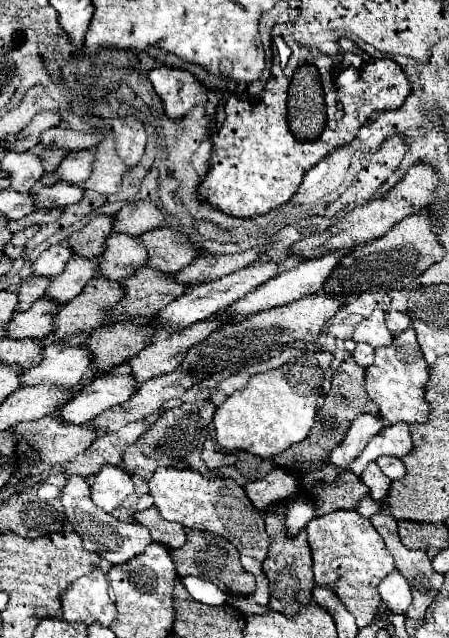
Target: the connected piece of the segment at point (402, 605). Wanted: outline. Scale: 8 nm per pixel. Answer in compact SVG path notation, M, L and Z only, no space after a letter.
M393 571L379 583L379 595L391 613L405 613L411 605L411 587L399 571Z

